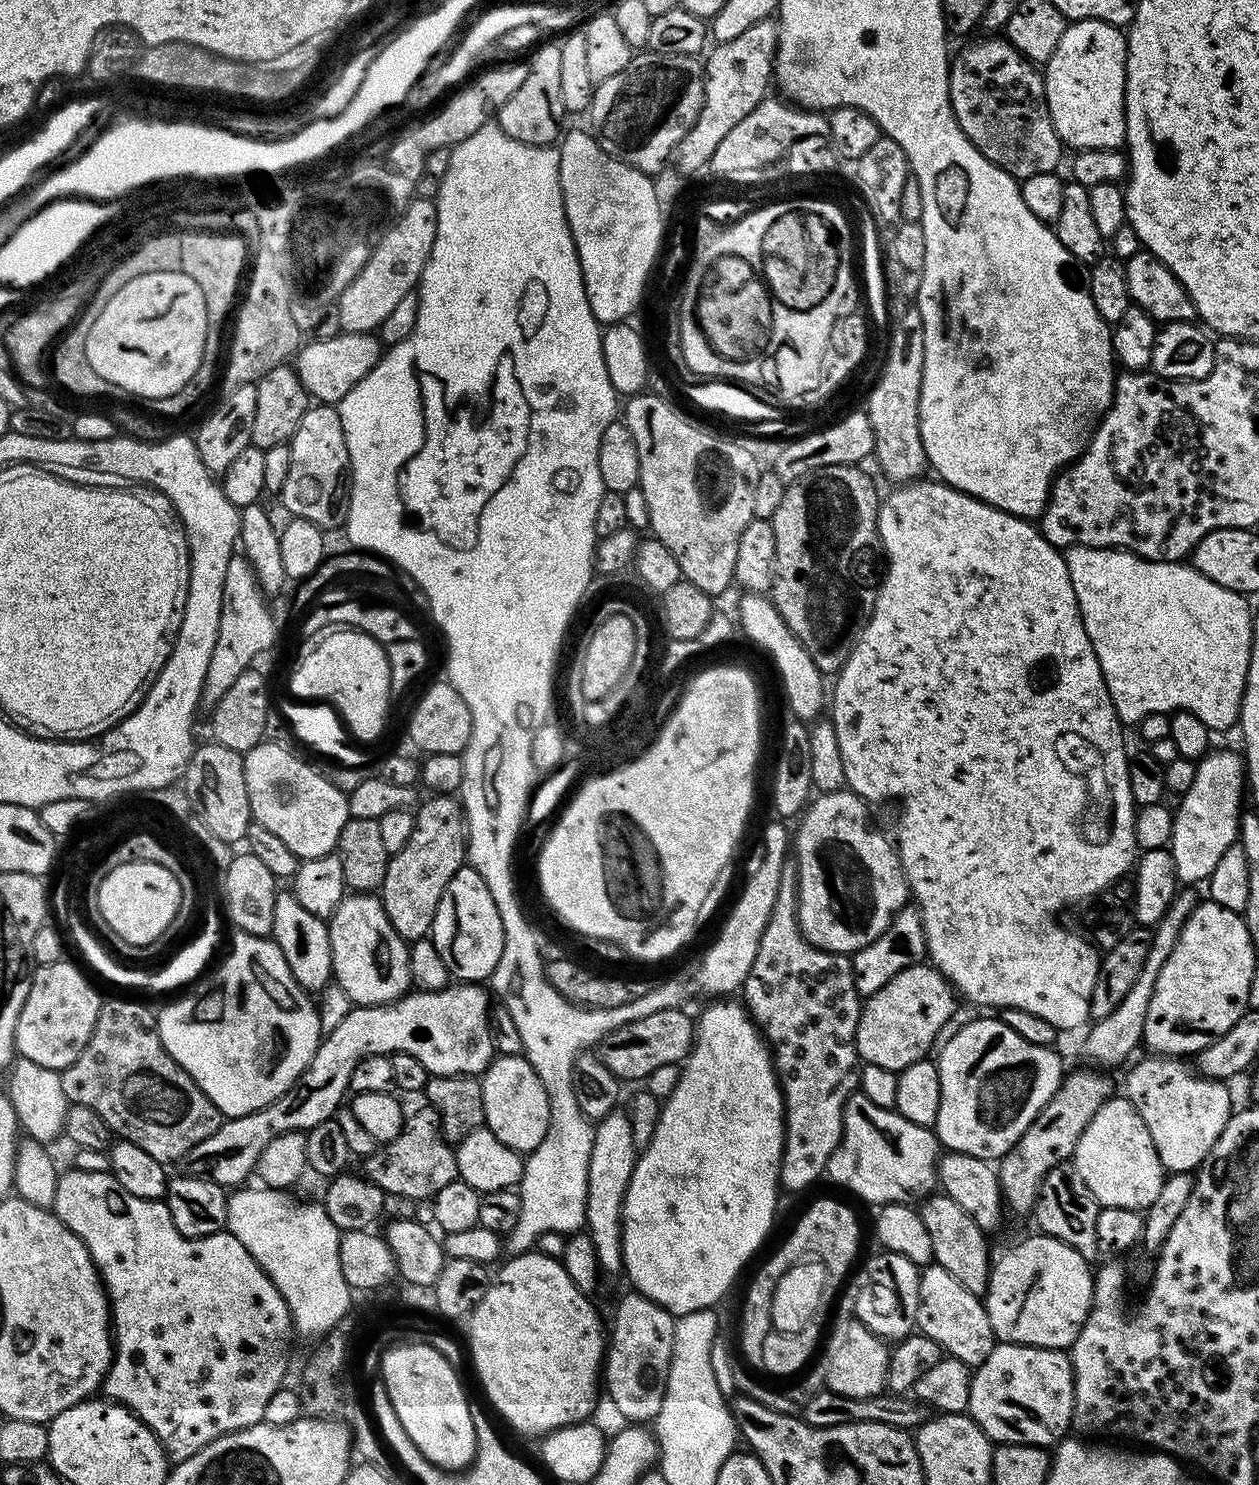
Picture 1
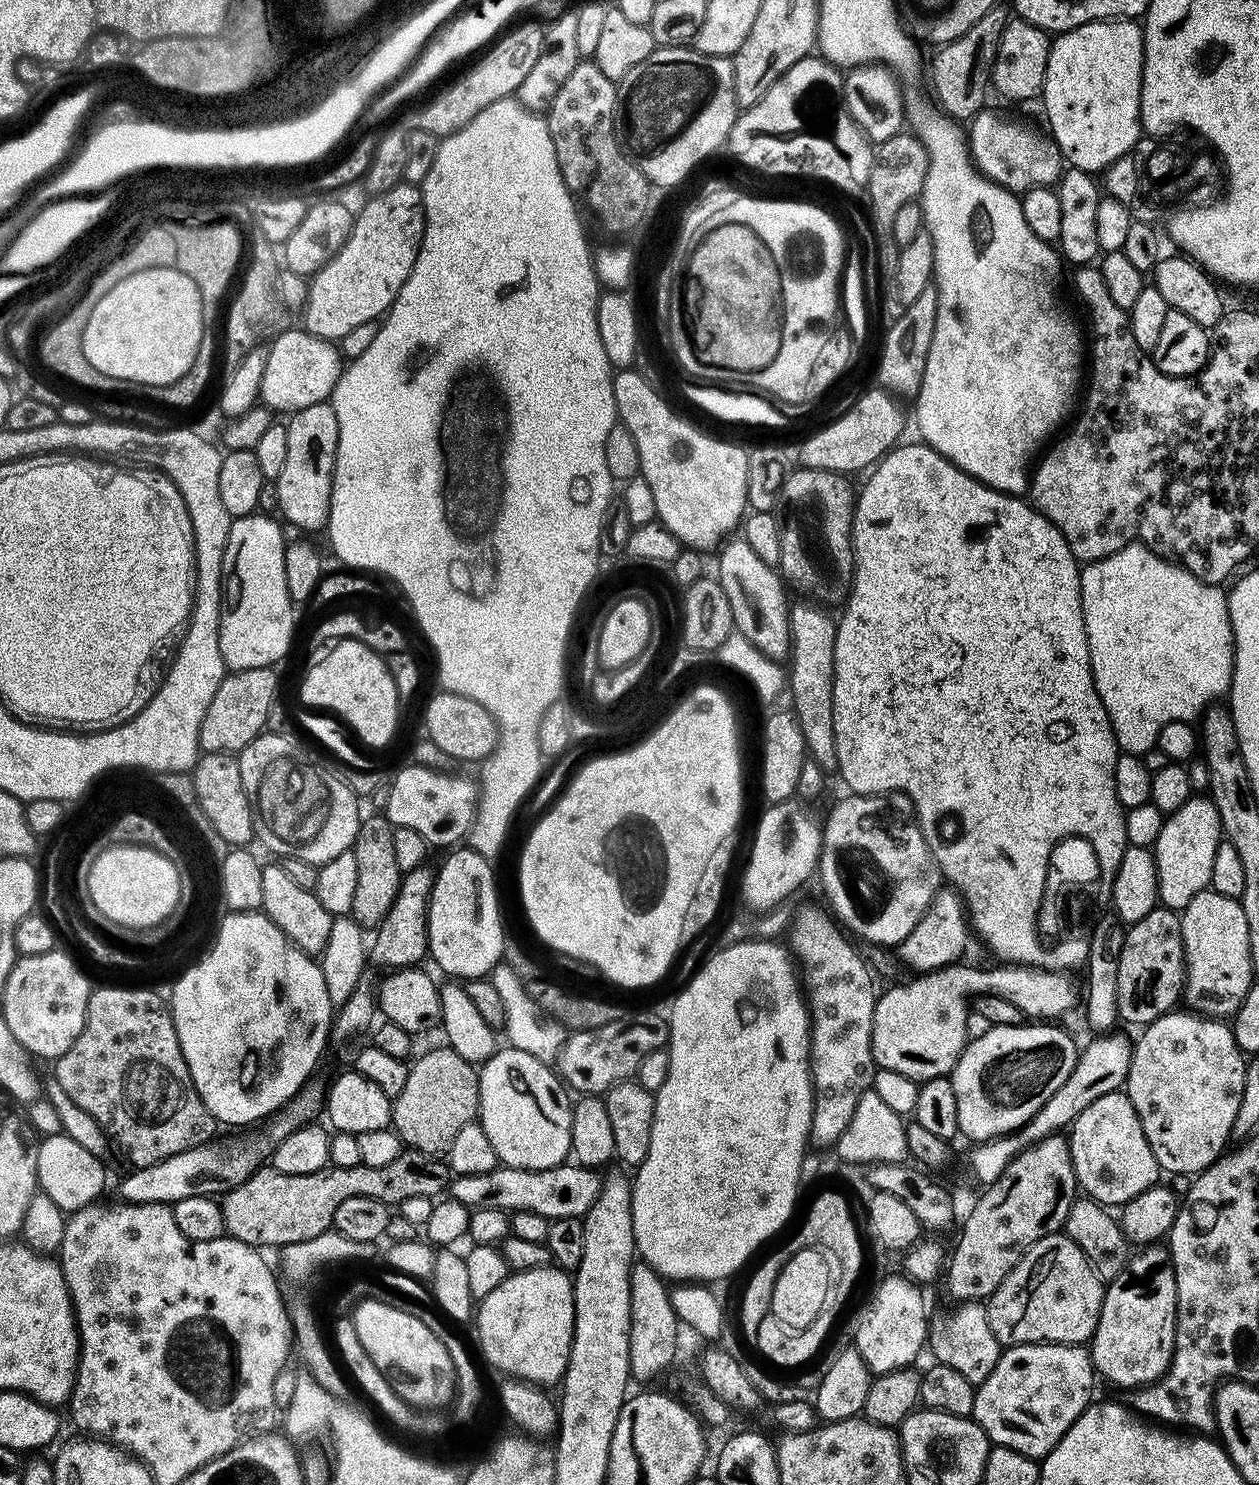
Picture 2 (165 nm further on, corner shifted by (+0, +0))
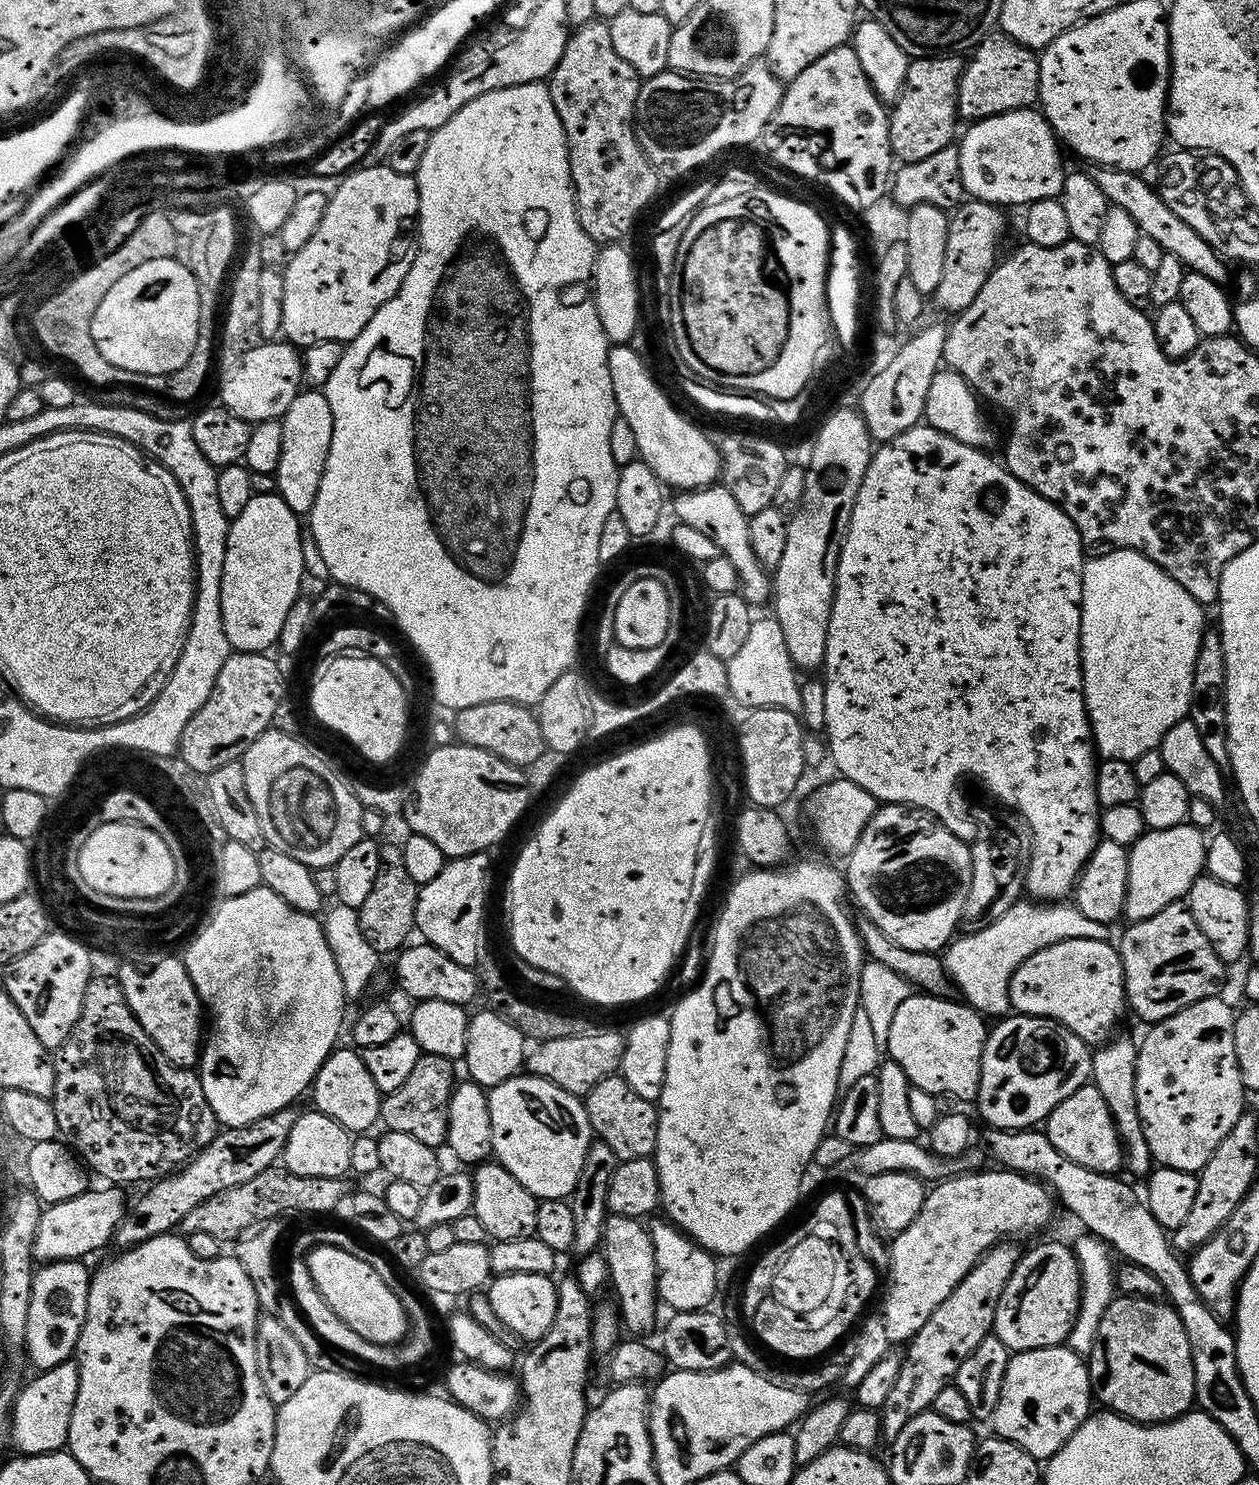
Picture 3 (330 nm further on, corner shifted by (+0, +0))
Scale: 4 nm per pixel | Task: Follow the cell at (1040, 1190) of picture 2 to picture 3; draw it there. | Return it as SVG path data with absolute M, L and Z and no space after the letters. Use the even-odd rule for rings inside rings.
M1012 1242L994 1245L972 1267L970 1274L966 1274L950 1294L946 1294L942 1306L930 1314L926 1326L907 1341L902 1370L898 1370L898 1378L880 1412L880 1431L885 1437L896 1436L909 1418L929 1411L942 1386L953 1383L960 1363L970 1355L974 1346L978 1346L978 1342L982 1342L982 1338L993 1331L998 1298L1002 1298L1002 1290L1006 1290L1006 1282L1010 1282L1010 1274L1014 1274L1022 1255L1022 1248L1008 1243Z

